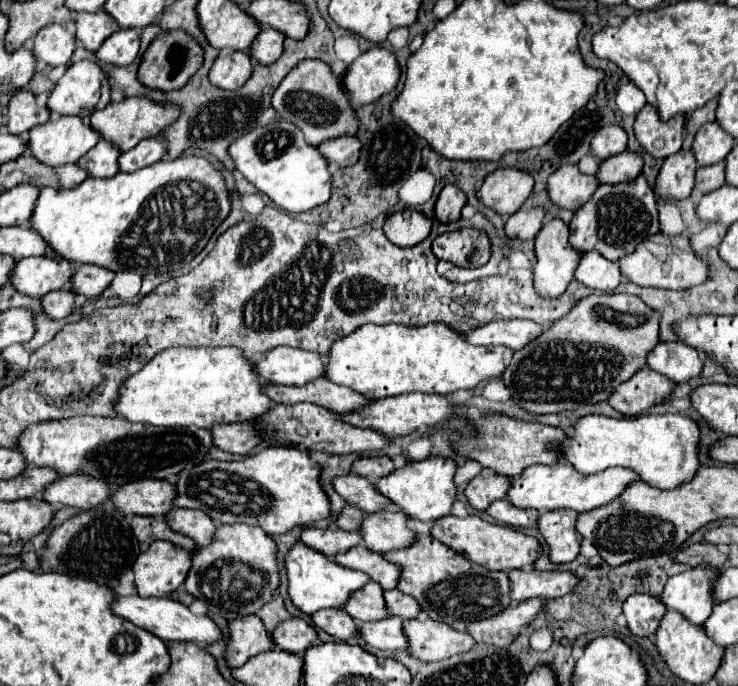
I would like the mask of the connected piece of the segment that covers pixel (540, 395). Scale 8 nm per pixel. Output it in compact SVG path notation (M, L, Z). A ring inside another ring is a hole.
M593 294L547 328L537 340L517 350L503 372L515 404L533 414L573 410L585 402L603 402L613 388L645 366L645 356L659 344L659 314L639 296Z

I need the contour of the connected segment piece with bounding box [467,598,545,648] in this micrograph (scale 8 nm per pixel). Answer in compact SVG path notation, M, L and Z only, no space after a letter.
M531 598L521 604L517 602L493 618L471 622L467 632L475 638L475 642L507 648L509 642L513 642L519 636L519 630L529 626L543 608L545 608L545 598Z

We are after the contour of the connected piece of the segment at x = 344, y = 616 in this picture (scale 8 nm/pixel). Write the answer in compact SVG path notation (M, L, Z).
M319 610L313 614L313 622L317 628L325 630L337 640L349 640L357 636L357 622L345 610Z

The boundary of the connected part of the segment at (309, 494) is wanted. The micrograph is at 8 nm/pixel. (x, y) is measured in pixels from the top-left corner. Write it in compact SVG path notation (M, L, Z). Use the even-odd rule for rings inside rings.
M269 446L261 450L255 456L243 458L243 460L231 460L231 462L221 462L221 460L207 460L197 464L189 472L181 472L179 482L177 482L177 500L175 506L181 508L197 508L203 510L205 514L211 516L215 524L249 524L249 526L259 526L267 534L285 534L293 530L295 526L311 526L313 522L325 520L331 516L331 500L321 488L319 476L321 476L321 464L315 462L307 450L299 450L295 446Z

